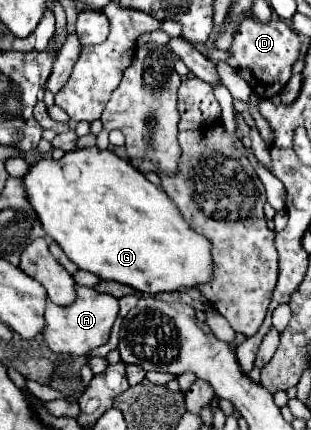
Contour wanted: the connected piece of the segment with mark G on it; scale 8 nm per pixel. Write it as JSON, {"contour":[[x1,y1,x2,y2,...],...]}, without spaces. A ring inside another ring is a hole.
{"contour":[[87,147,69,151,59,161,39,159,29,165,21,183,47,237,53,239,79,269,91,271,101,279,129,285,141,293,175,291,211,279,211,243,183,221,165,191,157,189,129,161,117,157,115,151]]}

